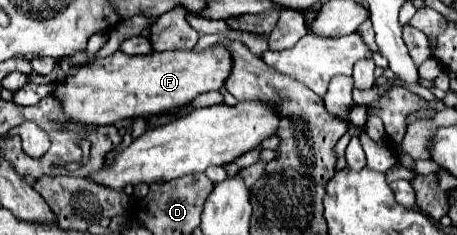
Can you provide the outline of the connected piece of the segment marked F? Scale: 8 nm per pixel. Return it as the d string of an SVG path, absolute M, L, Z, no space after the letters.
M209 47L201 53L195 51L165 51L165 53L151 53L151 55L127 55L123 51L115 51L109 57L97 59L87 65L79 65L75 75L53 81L51 97L61 105L65 119L71 123L79 123L83 127L101 127L101 125L115 125L127 117L147 117L147 115L161 115L171 109L179 109L193 101L199 93L217 91L223 87L227 75L231 71L231 57L223 47Z

